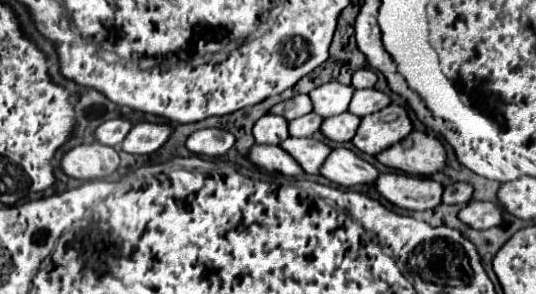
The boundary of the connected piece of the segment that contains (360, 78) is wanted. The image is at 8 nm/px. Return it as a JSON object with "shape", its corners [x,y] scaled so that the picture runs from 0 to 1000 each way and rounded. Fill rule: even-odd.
{"shape":[[[675,231],[675,238],[664,238],[657,252],[657,272],[660,272],[660,299],[668,306],[668,299],[694,299],[705,265],[701,265],[701,252],[694,238]]]}

